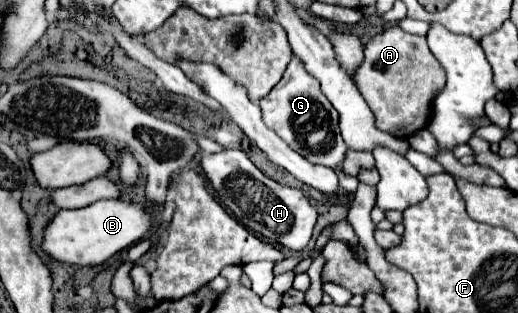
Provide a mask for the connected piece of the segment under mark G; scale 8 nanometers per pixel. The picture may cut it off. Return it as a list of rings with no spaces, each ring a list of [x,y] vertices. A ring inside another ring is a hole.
[[[297,57],[291,59],[283,79],[273,87],[273,91],[261,99],[261,111],[265,125],[281,135],[281,139],[285,139],[295,151],[305,155],[305,159],[327,167],[335,167],[345,159],[347,149],[337,125],[339,115],[321,93],[319,81],[305,71]]]

